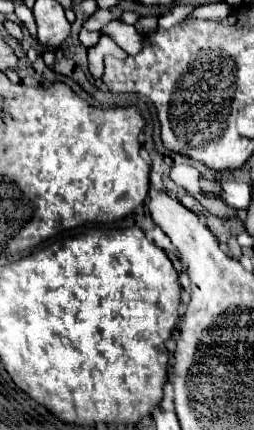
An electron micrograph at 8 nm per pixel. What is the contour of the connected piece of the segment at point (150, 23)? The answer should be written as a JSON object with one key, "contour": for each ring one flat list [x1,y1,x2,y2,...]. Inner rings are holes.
{"contour":[[145,16,141,17,135,24,136,30,141,34,145,34,148,31,157,27,158,17,156,16]]}

